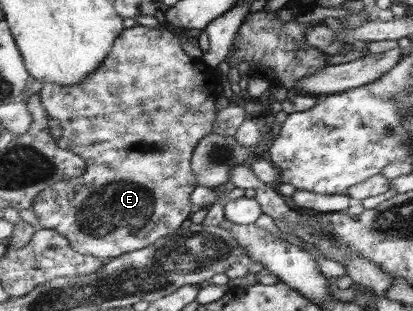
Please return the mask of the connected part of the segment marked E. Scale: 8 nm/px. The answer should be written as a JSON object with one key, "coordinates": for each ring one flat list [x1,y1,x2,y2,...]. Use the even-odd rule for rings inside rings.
{"coordinates":[[135,25,127,28,116,39,114,48,110,51,110,56,102,66,89,75,86,80,76,82,74,86,62,86,62,84,45,83,40,90,42,103,50,118,50,131,56,140,56,143,64,149,82,156,86,161,86,171,77,178,67,178,50,184,43,189,35,198,31,209,37,216,39,228,50,229,61,233,62,236,71,242,73,250,79,254,98,257,101,260,106,258,118,259,119,256,126,255,134,251,149,247,163,236,168,236,177,230,189,216,191,216,191,201,195,187,198,186,197,177,192,171,191,157,194,148,199,141,211,133,213,123,215,122,215,102,217,102,217,86,221,84,221,76,215,74,214,68,201,62,199,57,189,58,185,50,181,48,179,39,175,34,168,30,159,30,159,28,149,28,142,25]]}

